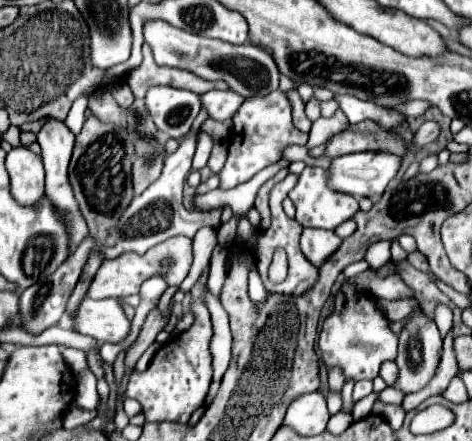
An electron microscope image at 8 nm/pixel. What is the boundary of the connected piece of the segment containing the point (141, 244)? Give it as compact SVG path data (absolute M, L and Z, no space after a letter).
M199 130L191 132L189 136L185 136L181 140L179 148L171 156L165 158L161 176L141 196L133 198L131 206L123 212L119 224L111 230L111 236L107 236L107 240L103 240L103 254L107 258L119 256L123 252L145 254L149 248L153 248L159 242L163 242L163 240L167 240L171 236L177 236L177 234L193 238L195 232L201 226L209 226L213 230L219 228L223 208L215 208L211 212L187 212L185 206L183 206L183 202L181 202L183 184L185 184L187 174L191 172L191 160L193 160L193 154L195 154L197 136L199 136Z

